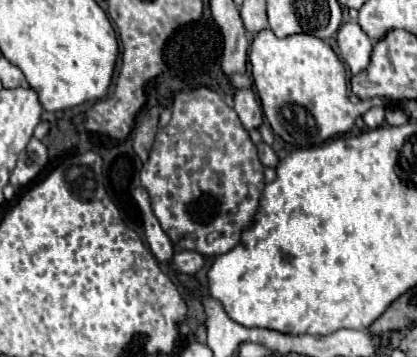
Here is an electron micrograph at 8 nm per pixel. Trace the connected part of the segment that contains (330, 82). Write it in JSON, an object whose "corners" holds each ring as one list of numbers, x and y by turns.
{"corners":[[262,29,252,41,250,65,254,87,272,131,298,147,314,147,334,135,346,133,358,115,387,103,380,97,363,100,358,105,350,103,342,61,326,41,314,35,298,33,278,39,272,29]]}

